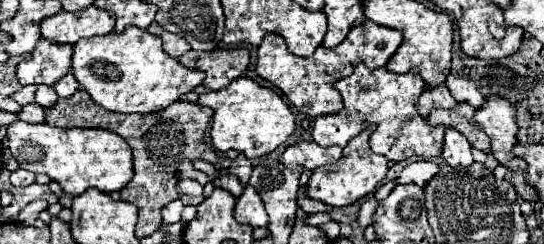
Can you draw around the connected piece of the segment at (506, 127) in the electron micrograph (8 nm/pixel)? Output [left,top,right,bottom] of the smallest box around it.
[472,94,526,172]

